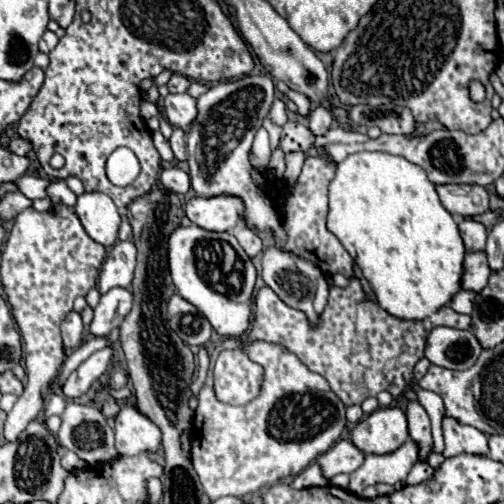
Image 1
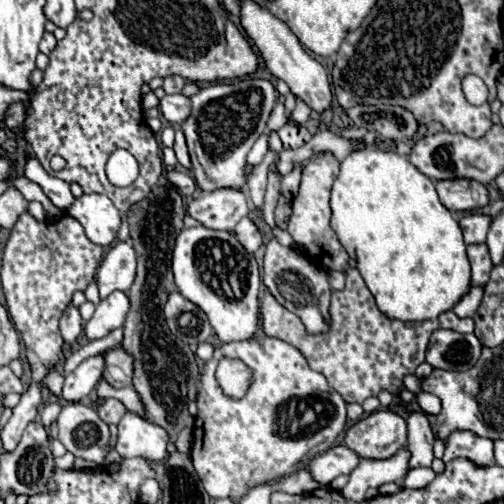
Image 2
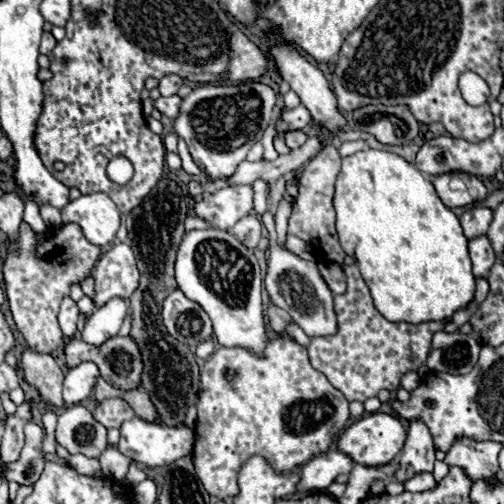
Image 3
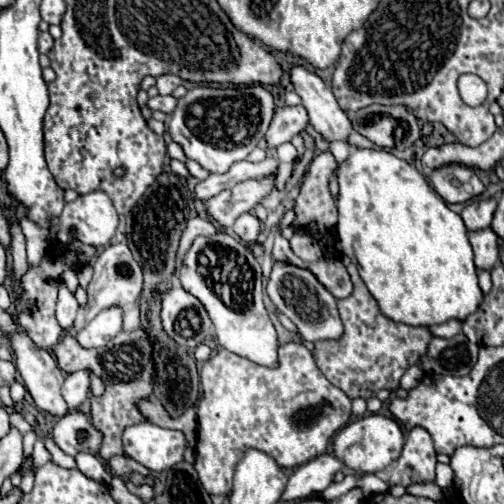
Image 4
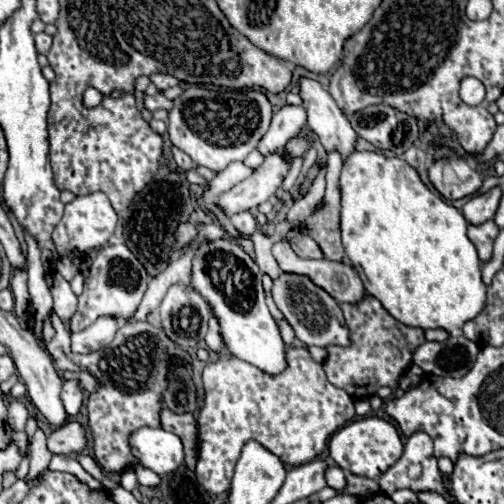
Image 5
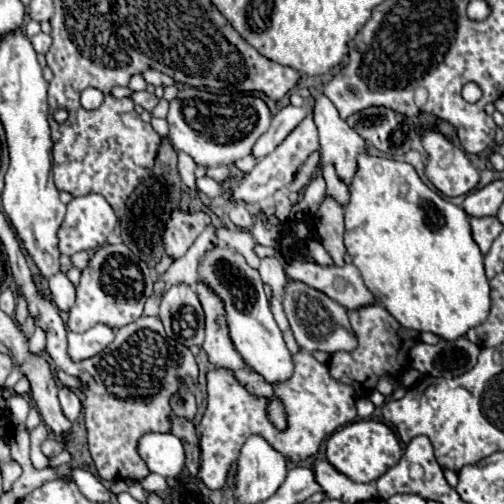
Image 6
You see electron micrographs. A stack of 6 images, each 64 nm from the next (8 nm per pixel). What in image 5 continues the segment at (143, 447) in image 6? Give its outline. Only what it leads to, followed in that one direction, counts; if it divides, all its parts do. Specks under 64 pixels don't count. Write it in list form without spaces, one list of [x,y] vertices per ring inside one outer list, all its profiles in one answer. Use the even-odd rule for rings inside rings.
[[[140,428],[132,434],[132,454],[142,466],[156,474],[170,474],[184,462],[182,442],[176,434],[162,428]]]

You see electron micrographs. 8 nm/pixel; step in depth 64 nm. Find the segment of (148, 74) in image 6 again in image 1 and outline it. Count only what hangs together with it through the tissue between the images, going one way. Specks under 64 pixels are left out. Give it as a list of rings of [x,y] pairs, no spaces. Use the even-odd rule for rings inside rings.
[[[172,76],[170,80],[168,80],[168,90],[170,92],[186,92],[186,88],[188,88],[188,84],[190,84],[190,80],[188,78],[184,78],[184,76]]]

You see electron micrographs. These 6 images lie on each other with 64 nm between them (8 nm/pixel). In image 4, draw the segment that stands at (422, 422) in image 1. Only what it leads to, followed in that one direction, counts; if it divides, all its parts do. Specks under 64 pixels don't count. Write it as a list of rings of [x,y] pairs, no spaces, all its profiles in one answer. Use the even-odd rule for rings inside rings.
[[[412,428],[408,432],[404,450],[396,464],[390,468],[390,478],[388,486],[404,486],[408,488],[410,484],[426,484],[436,480],[436,452],[434,452],[434,442],[430,434],[424,428]]]

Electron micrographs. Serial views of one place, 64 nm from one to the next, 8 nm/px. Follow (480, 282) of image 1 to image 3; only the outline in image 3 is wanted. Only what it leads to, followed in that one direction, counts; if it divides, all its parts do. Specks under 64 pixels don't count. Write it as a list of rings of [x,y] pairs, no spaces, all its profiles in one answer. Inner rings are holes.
[[[478,236],[470,240],[470,258],[472,258],[472,268],[474,276],[488,276],[492,264],[496,262],[494,248],[488,240],[488,236]]]

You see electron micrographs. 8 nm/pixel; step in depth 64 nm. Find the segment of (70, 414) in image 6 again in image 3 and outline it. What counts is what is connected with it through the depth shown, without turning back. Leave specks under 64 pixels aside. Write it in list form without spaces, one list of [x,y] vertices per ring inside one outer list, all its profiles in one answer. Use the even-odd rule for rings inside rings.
[[[84,362],[72,370],[66,372],[64,380],[64,402],[66,406],[80,404],[86,400],[94,388],[94,382],[98,378],[98,368],[92,362]]]

